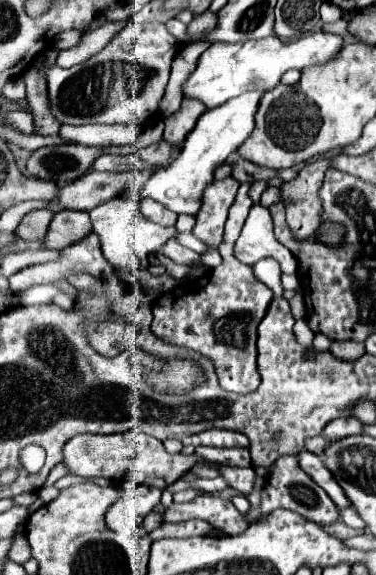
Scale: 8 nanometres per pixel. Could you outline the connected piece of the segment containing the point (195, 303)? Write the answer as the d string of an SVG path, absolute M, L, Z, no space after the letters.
M249 184L239 186L237 200L229 210L223 242L219 244L219 254L223 258L221 266L217 266L215 272L211 268L201 278L187 280L181 286L163 292L153 302L153 324L151 324L153 334L163 342L191 348L201 356L209 358L215 366L219 386L223 390L237 394L255 392L261 382L255 358L255 340L257 340L257 326L265 316L265 310L273 298L271 288L267 288L253 276L251 266L241 264L237 258L233 258L235 240L239 238L241 226L253 204L251 198L247 196L247 190Z

